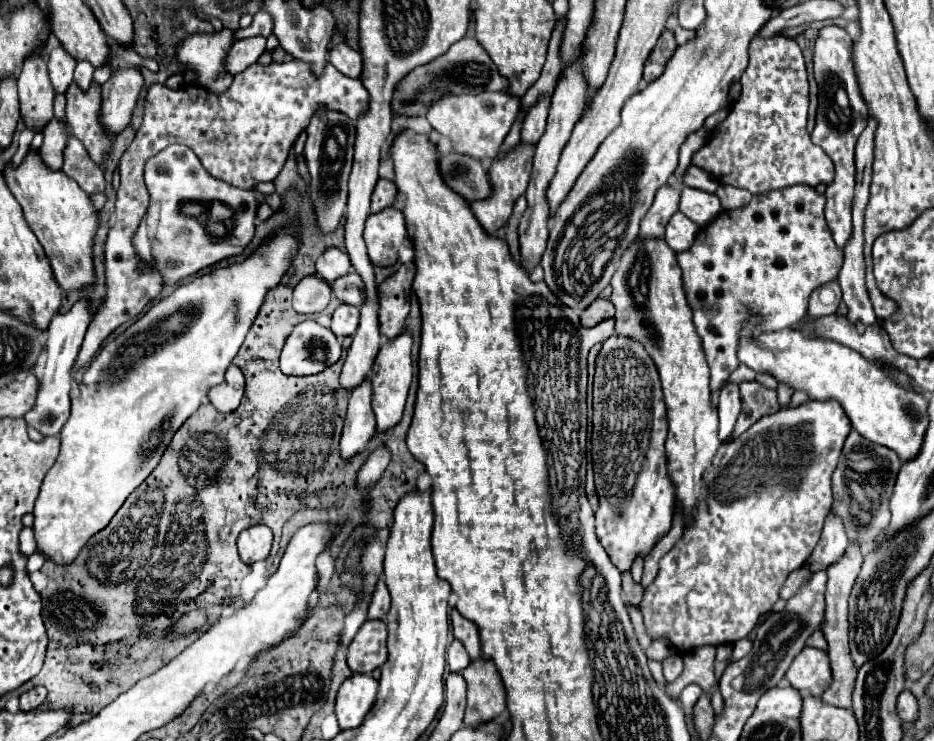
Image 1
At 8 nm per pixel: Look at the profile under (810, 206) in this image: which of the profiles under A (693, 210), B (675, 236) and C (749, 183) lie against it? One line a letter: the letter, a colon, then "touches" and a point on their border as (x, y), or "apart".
A: touches (712, 220)
B: touches (691, 244)
C: touches (784, 187)

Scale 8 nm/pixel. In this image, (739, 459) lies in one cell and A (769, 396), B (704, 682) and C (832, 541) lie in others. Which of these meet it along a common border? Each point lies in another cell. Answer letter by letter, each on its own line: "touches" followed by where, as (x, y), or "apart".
A: touches (756, 421)
B: touches (700, 646)
C: touches (819, 536)

